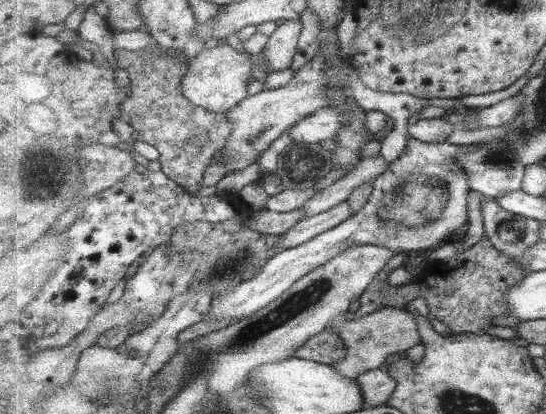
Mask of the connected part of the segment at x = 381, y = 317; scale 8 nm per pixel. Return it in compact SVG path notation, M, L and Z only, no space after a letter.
M385 308L365 317L355 317L353 320L349 320L348 315L349 313L341 314L328 327L328 329L333 329L335 333L339 333L346 344L346 357L335 363L334 367L348 379L358 380L361 375L369 371L387 368L392 360L402 358L409 349L414 349L424 342L416 315L411 314L405 308Z

